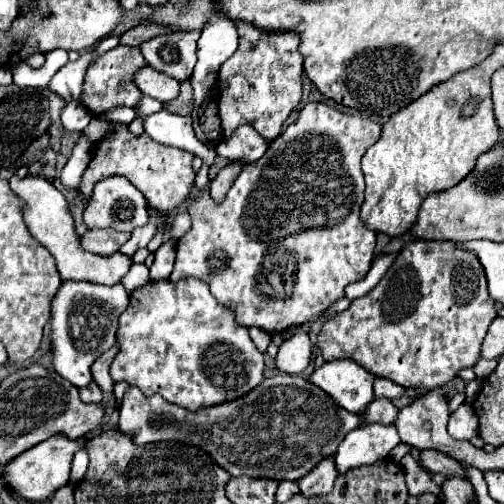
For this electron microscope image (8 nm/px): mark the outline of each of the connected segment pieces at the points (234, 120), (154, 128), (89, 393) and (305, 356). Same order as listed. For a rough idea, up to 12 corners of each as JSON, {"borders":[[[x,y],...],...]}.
{"borders":[[[242,20],[218,116],[270,142],[302,100],[294,32]],[[162,110],[144,116],[146,134],[206,160],[216,152],[196,140],[190,116]],[[96,386],[80,388],[82,402],[100,404],[102,390]],[[304,328],[282,342],[276,368],[300,374],[310,364],[312,340]]]}

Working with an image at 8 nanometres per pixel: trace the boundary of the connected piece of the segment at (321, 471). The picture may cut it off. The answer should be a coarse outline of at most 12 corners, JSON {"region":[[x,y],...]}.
{"region":[[332,458],[304,476],[298,486],[304,496],[328,494],[338,478]]}

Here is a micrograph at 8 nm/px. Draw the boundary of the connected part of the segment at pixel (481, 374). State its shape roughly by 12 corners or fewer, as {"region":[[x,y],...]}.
{"region":[[479,359],[474,366],[476,378],[488,378],[497,361]]}

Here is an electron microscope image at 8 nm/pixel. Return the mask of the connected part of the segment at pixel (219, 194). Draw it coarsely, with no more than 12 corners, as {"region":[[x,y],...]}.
{"region":[[228,162],[210,182],[210,194],[222,202],[242,162]]}

